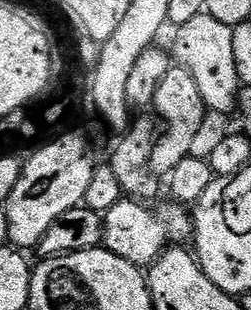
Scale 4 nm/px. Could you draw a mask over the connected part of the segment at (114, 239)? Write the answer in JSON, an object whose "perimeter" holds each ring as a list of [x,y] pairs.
{"perimeter":[[[123,199],[104,214],[102,245],[112,255],[120,255],[136,268],[145,270],[175,243],[186,243],[192,237],[192,217],[185,208],[169,203],[163,209],[149,209],[138,199]]]}

